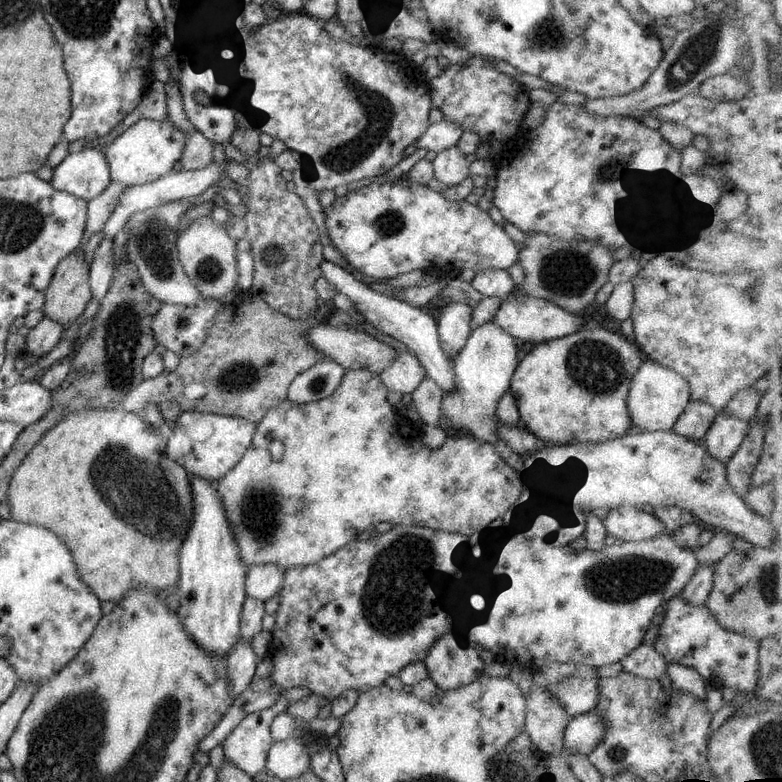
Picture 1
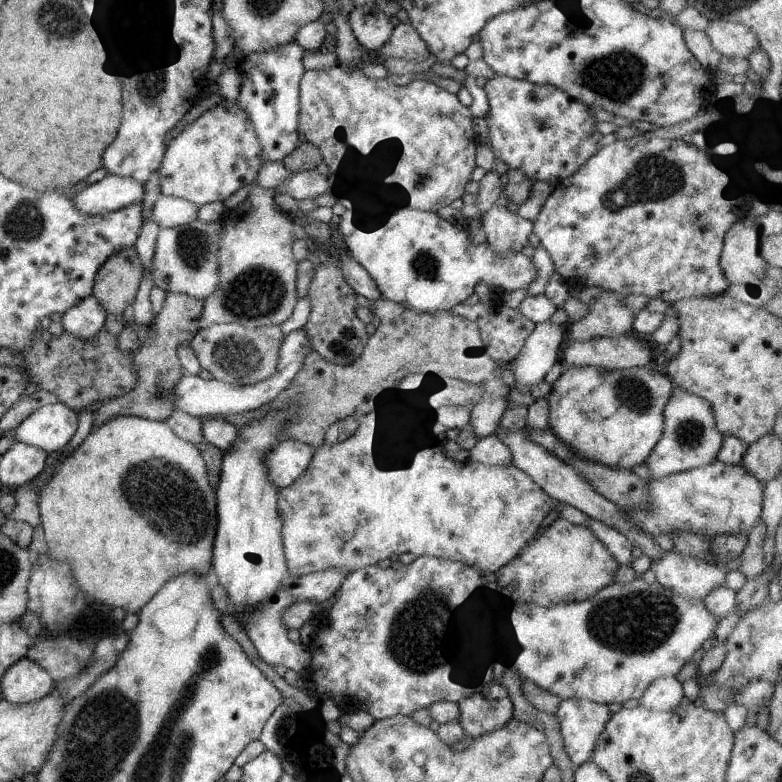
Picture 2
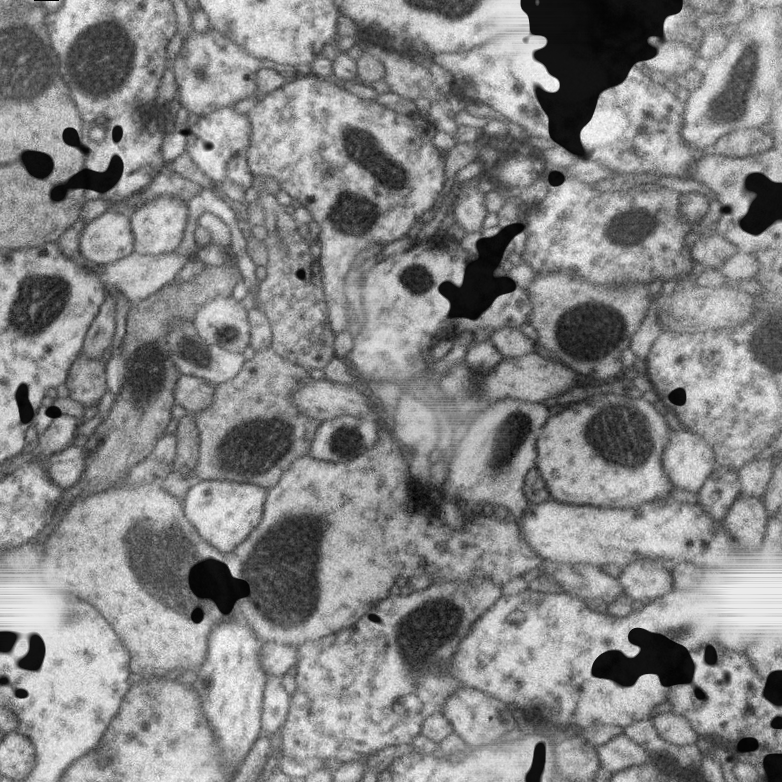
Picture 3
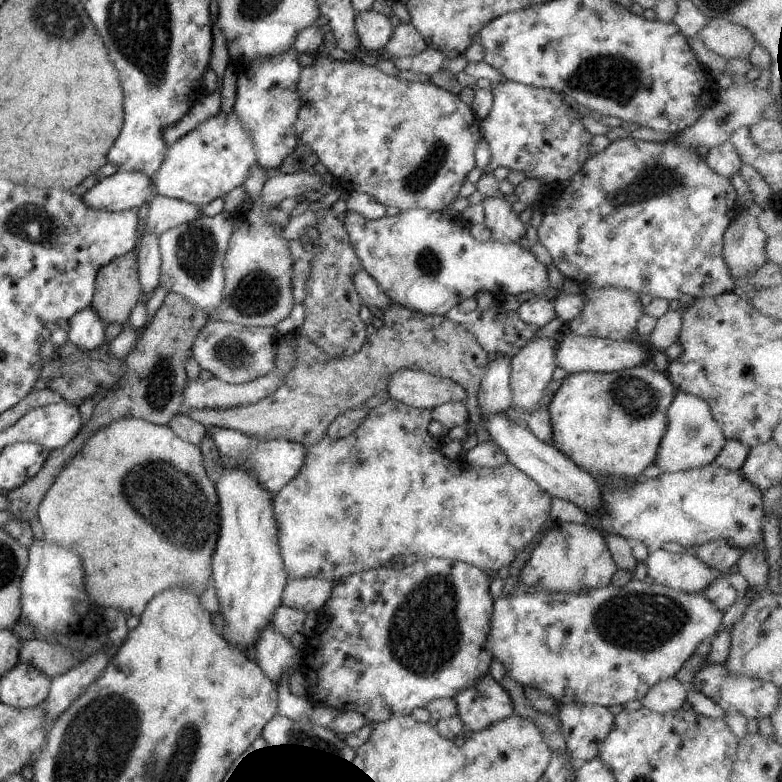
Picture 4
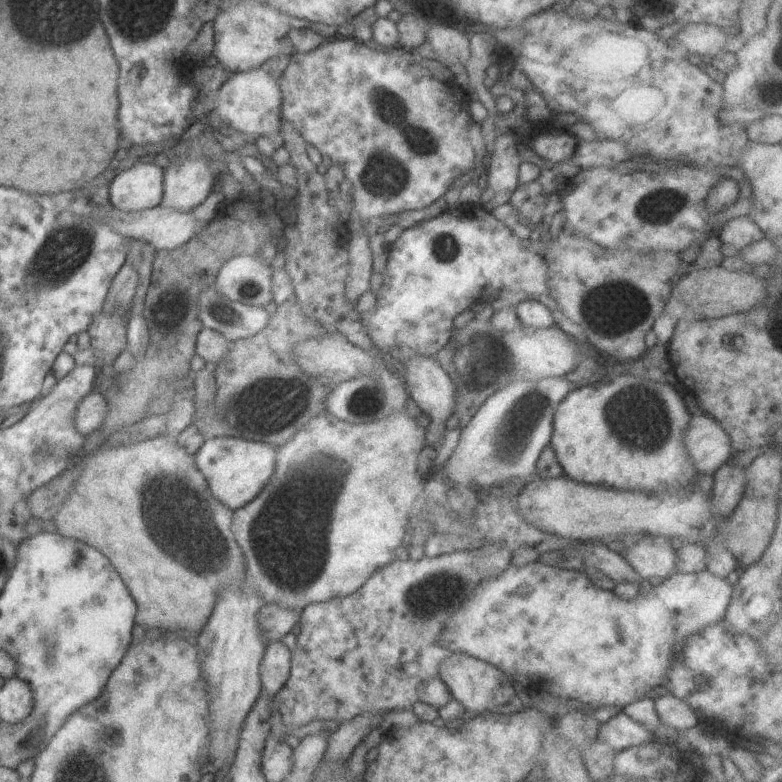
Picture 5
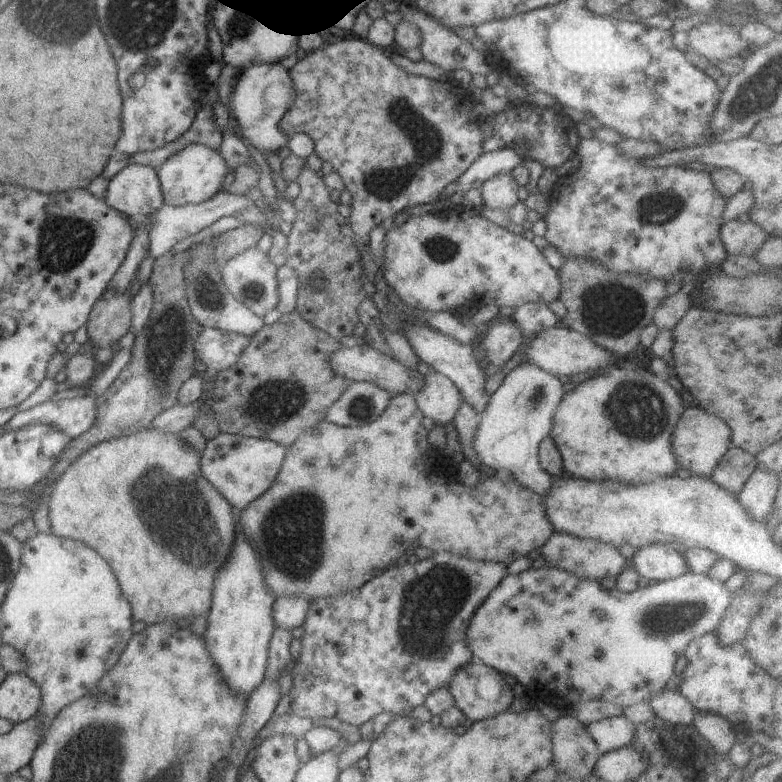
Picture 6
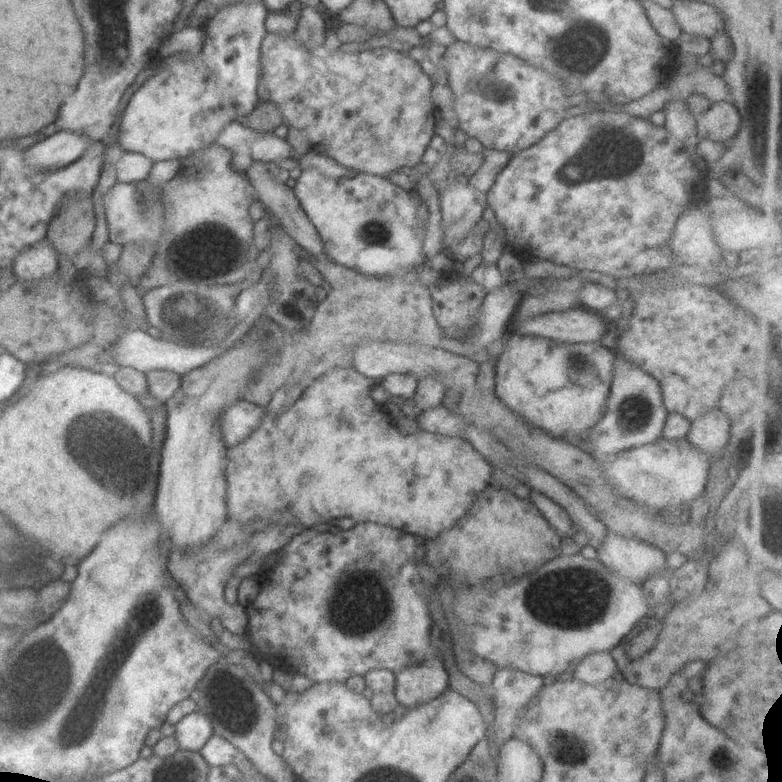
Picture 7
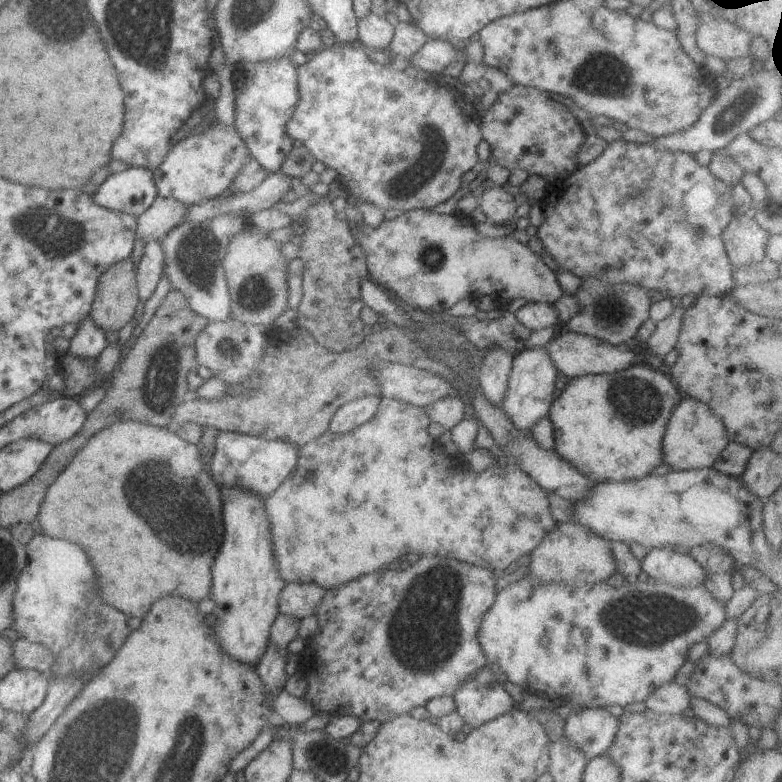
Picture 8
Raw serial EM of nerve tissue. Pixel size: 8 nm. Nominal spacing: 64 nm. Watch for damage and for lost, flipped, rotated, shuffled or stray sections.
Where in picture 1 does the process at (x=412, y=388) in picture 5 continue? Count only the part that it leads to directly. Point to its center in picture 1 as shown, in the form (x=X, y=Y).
(x=405, y=375)

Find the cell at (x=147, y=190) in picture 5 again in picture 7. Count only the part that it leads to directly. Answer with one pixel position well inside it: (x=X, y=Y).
(x=53, y=154)

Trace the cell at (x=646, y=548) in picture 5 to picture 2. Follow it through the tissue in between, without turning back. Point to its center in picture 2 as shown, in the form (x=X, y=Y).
(x=693, y=579)

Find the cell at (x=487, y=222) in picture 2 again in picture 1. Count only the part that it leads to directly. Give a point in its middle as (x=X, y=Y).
(x=450, y=166)

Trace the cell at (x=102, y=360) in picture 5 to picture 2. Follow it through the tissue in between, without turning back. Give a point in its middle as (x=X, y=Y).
(x=117, y=282)

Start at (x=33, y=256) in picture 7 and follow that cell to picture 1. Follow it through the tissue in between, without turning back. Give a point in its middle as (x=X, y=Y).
(x=39, y=340)

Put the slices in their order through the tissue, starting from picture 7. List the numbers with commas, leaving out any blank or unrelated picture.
7, 2, 4, 8, 1, 6, 3, 5

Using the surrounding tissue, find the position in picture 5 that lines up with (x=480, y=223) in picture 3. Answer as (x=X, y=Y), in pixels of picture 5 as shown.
(x=510, y=195)

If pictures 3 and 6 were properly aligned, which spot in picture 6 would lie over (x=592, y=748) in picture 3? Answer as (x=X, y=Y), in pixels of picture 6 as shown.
(x=591, y=725)

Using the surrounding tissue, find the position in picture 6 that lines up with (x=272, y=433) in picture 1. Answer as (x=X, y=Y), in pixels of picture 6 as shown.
(x=310, y=458)

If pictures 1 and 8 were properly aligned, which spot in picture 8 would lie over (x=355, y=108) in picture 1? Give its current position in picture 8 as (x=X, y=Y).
(x=407, y=137)

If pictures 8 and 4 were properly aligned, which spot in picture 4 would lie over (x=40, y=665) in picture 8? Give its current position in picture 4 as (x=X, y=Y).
(x=40, y=665)

